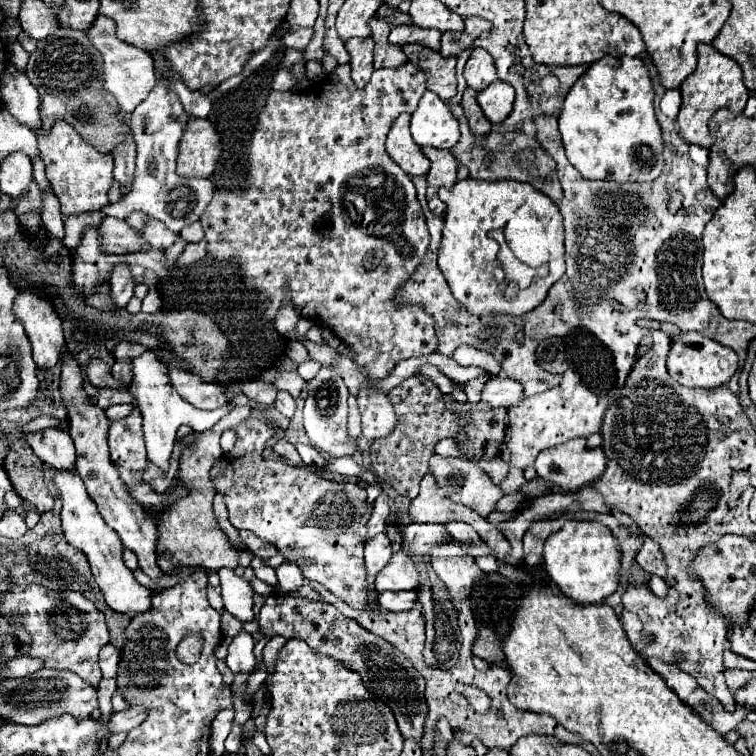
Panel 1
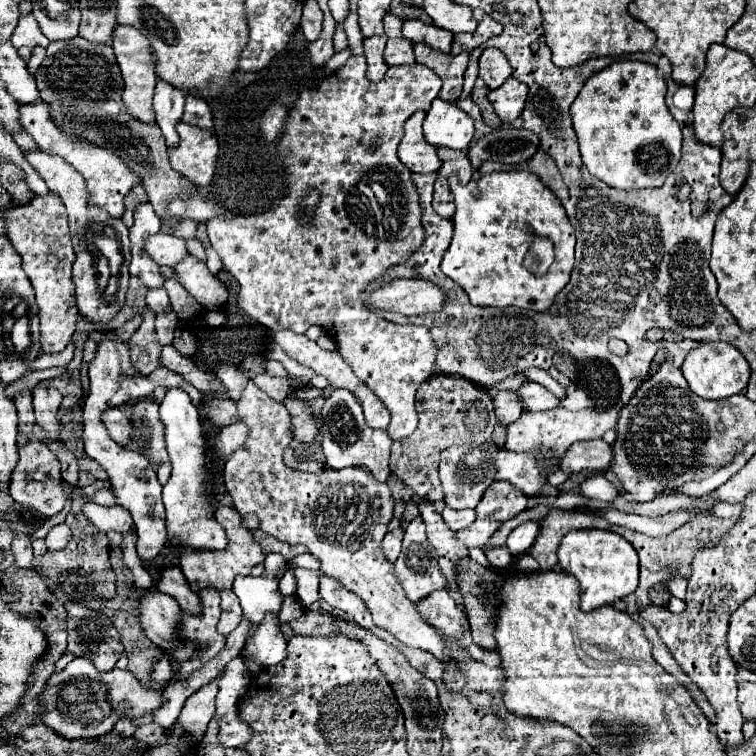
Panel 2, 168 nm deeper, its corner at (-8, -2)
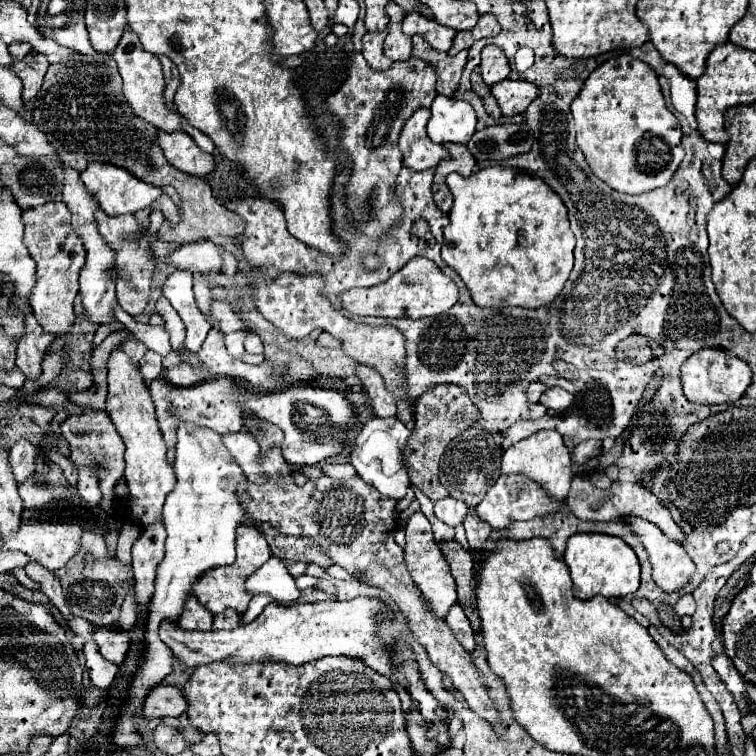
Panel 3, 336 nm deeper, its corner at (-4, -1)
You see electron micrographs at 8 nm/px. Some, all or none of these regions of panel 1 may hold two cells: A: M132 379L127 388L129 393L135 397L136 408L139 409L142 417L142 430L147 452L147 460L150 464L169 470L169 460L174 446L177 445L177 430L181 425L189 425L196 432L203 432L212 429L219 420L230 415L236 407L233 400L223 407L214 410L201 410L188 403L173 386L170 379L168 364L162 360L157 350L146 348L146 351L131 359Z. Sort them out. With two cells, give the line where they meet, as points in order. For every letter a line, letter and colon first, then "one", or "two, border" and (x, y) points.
A: one

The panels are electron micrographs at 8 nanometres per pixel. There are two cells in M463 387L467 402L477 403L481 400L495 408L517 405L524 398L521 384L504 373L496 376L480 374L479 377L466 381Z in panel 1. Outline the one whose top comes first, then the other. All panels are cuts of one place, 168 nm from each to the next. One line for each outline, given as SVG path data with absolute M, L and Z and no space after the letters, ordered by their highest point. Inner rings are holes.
M506 374L487 376L482 384L480 400L490 407L510 407L517 405L524 398L521 384Z
M480 374L479 377L466 381L464 393L467 396L467 402L477 403L480 400L480 393L482 391L482 384L486 380L487 375Z

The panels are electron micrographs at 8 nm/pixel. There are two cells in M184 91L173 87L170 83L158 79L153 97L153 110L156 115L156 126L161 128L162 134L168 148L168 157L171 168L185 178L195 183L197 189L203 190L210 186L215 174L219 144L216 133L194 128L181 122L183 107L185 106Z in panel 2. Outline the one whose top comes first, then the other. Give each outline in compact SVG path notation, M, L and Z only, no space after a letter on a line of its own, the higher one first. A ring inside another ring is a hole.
M158 79L153 97L153 110L156 115L156 126L161 128L167 148L177 147L179 135L177 123L181 122L185 106L184 91L173 87L170 83Z
M179 122L177 147L168 148L171 168L195 183L197 189L210 186L215 174L219 144L216 133Z

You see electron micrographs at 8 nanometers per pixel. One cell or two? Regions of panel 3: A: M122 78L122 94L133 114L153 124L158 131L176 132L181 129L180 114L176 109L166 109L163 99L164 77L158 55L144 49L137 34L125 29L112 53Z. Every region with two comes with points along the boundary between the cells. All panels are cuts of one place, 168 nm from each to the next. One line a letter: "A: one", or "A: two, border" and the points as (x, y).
A: one

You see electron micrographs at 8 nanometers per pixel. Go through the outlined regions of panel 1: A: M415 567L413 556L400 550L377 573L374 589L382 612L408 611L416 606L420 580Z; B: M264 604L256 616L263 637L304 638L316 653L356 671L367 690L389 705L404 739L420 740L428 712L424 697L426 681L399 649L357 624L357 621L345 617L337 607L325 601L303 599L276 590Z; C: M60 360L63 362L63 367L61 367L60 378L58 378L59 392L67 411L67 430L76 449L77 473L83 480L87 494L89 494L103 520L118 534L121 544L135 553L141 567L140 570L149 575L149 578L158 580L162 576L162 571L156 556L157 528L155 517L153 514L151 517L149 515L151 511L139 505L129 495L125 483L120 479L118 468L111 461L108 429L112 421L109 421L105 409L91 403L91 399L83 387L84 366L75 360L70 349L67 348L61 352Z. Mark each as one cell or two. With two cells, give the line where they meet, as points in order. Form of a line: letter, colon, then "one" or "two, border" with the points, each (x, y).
A: two, border (416, 590), (385, 590), (377, 593)
B: one
C: one

